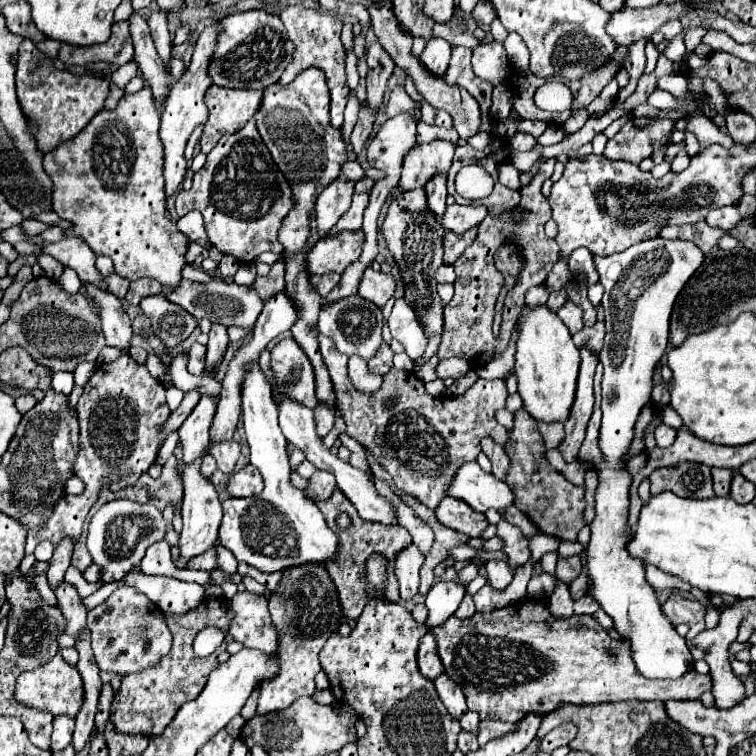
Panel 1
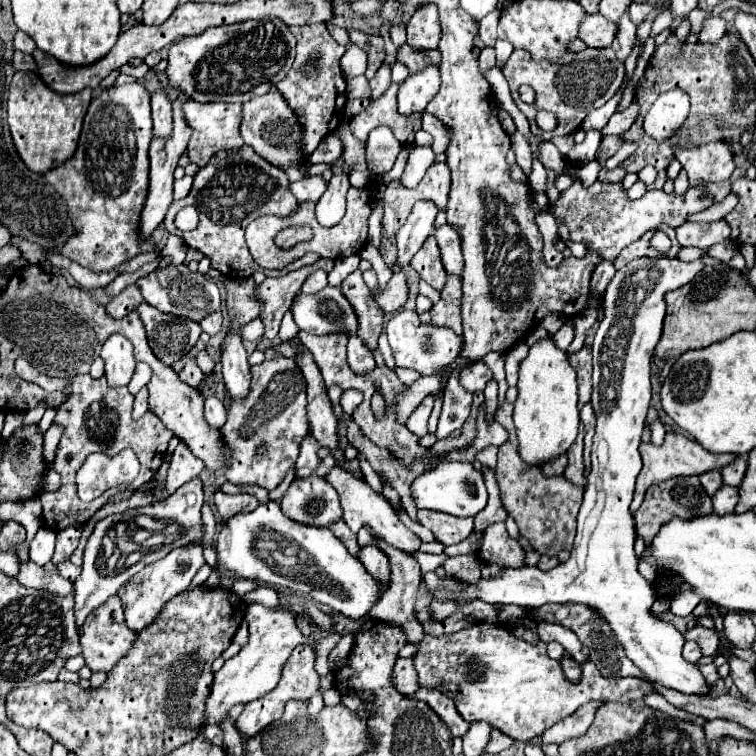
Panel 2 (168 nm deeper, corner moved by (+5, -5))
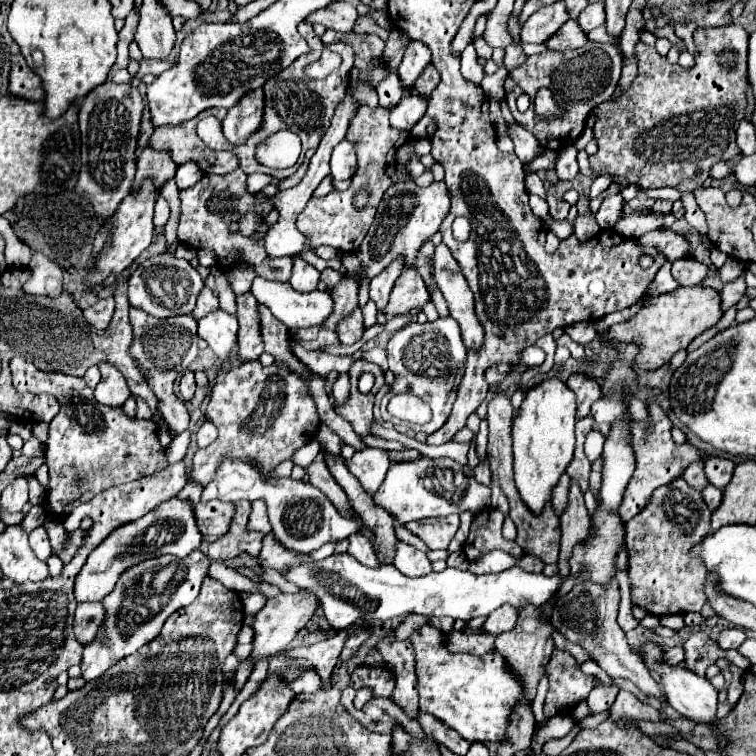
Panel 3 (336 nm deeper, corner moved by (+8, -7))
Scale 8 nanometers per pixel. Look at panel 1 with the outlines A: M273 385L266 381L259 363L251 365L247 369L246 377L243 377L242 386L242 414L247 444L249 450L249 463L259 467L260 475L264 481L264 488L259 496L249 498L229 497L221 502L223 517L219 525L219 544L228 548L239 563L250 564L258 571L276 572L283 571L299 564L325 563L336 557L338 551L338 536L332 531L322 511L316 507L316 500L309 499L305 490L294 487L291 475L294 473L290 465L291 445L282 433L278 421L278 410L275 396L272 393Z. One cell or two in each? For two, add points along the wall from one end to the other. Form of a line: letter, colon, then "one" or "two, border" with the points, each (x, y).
A: one

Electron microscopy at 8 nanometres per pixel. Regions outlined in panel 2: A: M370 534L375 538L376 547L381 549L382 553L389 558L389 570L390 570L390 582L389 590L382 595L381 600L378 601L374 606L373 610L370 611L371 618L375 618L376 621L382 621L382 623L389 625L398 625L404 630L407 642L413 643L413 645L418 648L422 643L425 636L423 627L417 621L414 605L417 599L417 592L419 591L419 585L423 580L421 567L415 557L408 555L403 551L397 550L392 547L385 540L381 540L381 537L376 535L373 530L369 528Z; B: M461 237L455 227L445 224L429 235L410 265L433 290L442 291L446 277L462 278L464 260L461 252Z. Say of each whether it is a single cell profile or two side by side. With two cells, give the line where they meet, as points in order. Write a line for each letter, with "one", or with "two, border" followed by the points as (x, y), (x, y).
A: one
B: two, border (434, 234), (433, 236), (439, 250), (440, 262), (448, 275)

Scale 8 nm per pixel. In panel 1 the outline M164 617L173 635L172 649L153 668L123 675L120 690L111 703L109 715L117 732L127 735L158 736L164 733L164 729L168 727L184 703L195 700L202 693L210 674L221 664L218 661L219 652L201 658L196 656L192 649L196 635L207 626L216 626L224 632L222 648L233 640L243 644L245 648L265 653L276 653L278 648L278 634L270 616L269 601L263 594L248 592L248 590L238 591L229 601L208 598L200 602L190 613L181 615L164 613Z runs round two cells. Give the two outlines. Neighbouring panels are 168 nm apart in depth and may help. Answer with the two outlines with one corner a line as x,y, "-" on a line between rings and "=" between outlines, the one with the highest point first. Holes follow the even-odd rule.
236,592
228,601
230,613
233,613
228,632
232,639
245,648
276,653
278,634
269,612
266,595
248,592
=
208,598
200,602
190,613
181,615
164,613
164,617
173,635
172,649
153,668
123,675
120,690
115,694
111,703
109,715
117,732
127,735
146,734
148,737
164,733
164,729
178,713
178,709
184,703
195,700
202,693
210,674
221,664
218,661
219,652
203,658
196,656
192,645
198,632
207,626
216,626
225,634
222,648
233,641
228,632
233,613
230,613
226,599

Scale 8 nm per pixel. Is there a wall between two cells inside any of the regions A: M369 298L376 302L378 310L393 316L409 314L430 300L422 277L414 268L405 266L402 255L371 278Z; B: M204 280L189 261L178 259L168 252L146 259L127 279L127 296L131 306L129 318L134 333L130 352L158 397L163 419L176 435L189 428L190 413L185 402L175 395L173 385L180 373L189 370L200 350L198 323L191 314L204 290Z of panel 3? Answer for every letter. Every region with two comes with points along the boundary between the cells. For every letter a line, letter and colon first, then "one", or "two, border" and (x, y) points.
A: two, border (406, 267), (394, 282), (383, 310)
B: two, border (131, 307), (140, 308), (160, 318), (190, 314)

